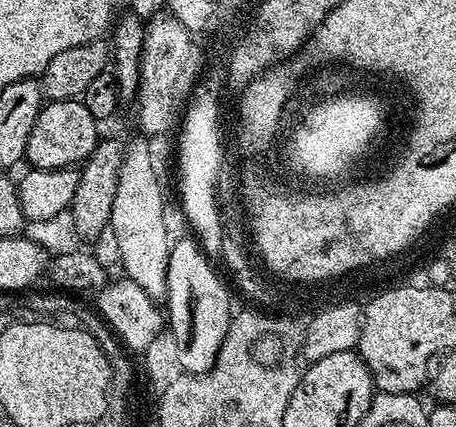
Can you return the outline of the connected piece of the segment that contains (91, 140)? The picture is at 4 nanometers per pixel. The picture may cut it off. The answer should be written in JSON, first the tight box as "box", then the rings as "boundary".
{"box":[24,100,99,169],"boundary":[[[84,100],[50,101],[42,104],[27,139],[24,160],[35,169],[67,169],[88,161],[99,140],[99,122],[87,111]]]}

